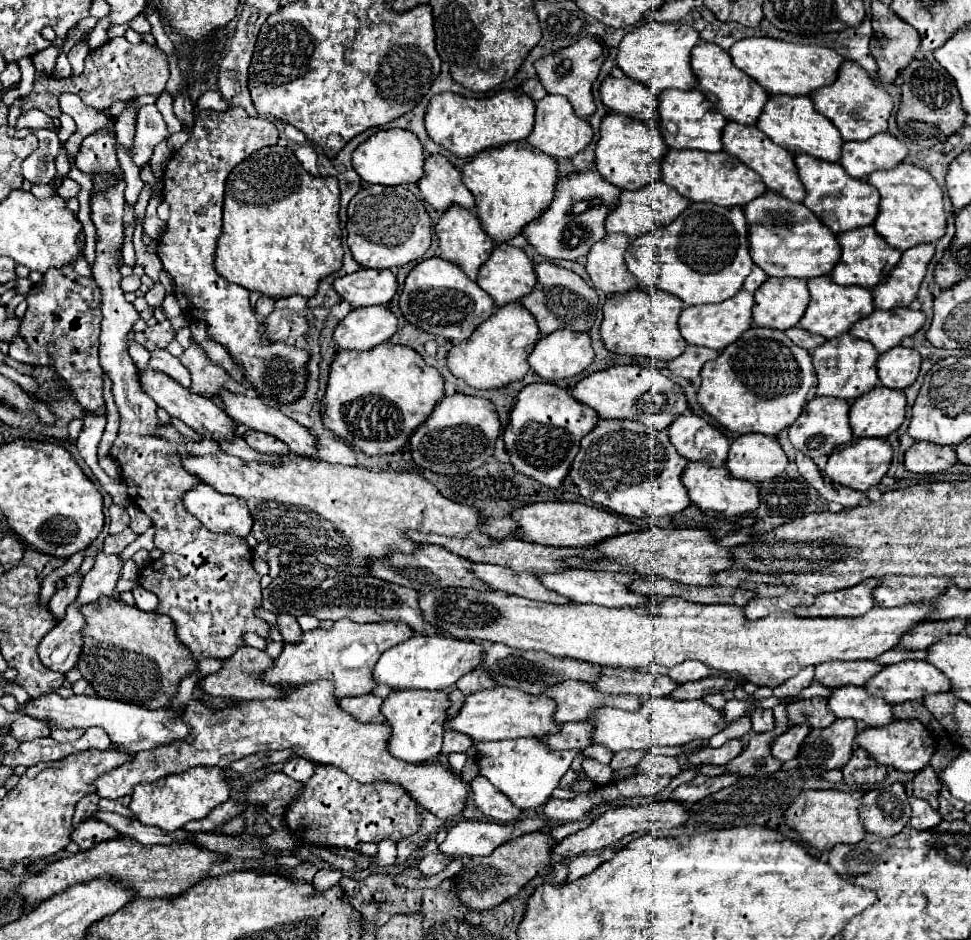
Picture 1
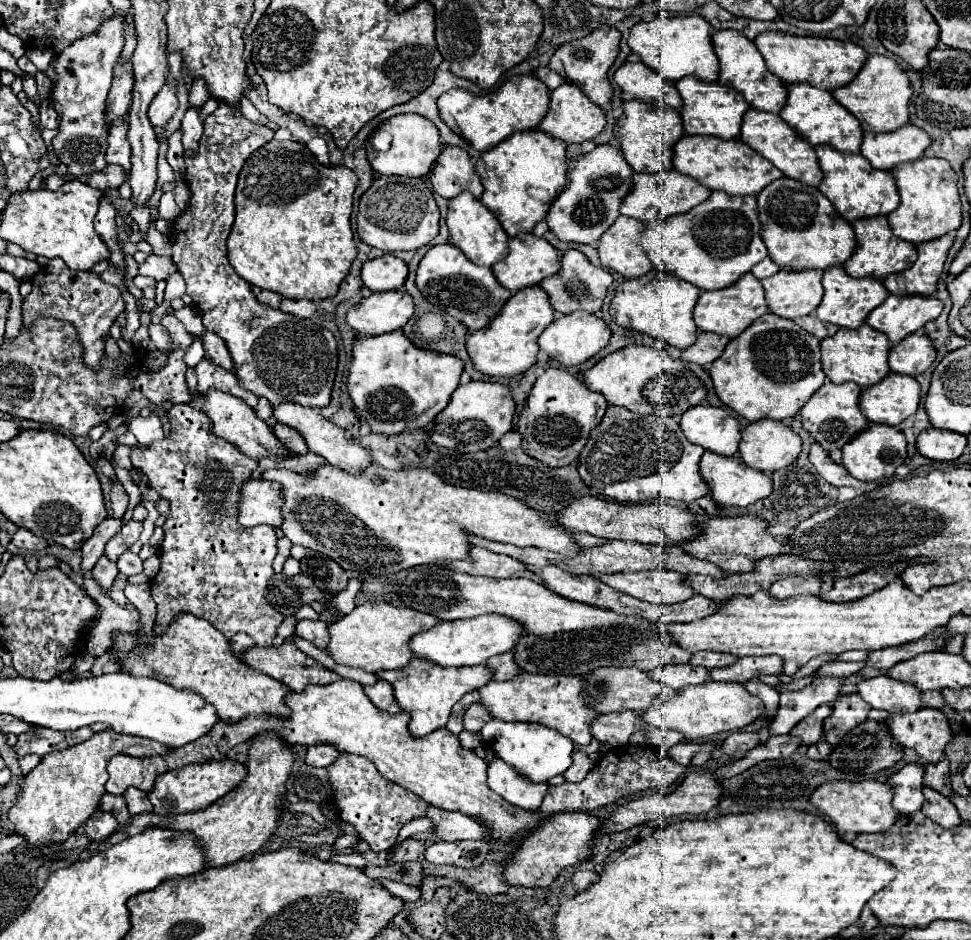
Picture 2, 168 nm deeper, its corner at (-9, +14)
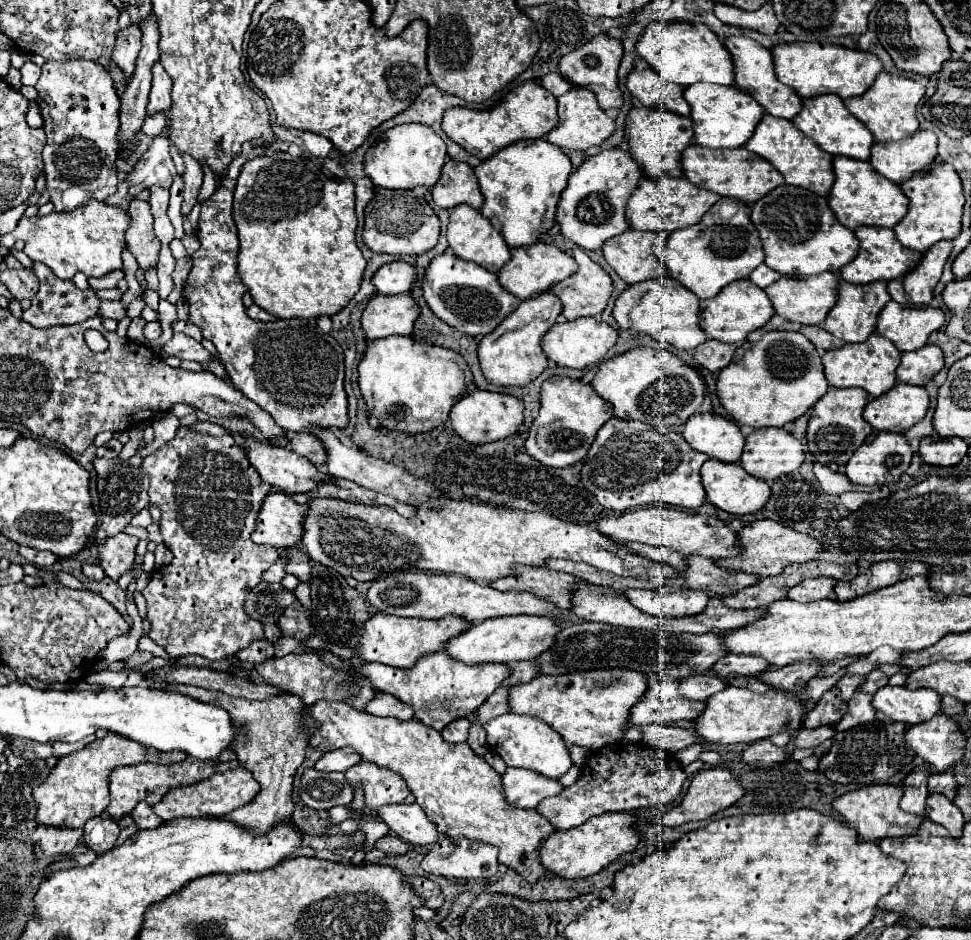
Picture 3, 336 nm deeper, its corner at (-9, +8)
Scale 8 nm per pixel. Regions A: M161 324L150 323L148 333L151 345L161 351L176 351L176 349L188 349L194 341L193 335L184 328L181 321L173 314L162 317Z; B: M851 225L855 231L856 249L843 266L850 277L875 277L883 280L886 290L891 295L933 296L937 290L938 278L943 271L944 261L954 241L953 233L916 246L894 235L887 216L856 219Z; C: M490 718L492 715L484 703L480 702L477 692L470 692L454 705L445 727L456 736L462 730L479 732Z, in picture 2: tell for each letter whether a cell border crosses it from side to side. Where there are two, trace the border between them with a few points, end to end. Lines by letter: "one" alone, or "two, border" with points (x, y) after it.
A: two, border (161, 323), (167, 331), (170, 350)
B: two, border (917, 246), (915, 261), (908, 268), (888, 274), (883, 280)
C: two, border (478, 700), (465, 711), (462, 717), (464, 729)

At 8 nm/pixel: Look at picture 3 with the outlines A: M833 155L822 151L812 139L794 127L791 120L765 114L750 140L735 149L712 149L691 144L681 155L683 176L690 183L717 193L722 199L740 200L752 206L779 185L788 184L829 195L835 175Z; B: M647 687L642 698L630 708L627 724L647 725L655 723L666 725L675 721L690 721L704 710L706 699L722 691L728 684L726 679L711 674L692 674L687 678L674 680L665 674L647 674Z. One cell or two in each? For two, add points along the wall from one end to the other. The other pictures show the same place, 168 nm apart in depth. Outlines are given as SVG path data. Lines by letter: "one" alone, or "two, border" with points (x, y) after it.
A: two, border (742, 146), (765, 158), (781, 173), (785, 183)
B: two, border (678, 680), (676, 689), (680, 695), (704, 702)

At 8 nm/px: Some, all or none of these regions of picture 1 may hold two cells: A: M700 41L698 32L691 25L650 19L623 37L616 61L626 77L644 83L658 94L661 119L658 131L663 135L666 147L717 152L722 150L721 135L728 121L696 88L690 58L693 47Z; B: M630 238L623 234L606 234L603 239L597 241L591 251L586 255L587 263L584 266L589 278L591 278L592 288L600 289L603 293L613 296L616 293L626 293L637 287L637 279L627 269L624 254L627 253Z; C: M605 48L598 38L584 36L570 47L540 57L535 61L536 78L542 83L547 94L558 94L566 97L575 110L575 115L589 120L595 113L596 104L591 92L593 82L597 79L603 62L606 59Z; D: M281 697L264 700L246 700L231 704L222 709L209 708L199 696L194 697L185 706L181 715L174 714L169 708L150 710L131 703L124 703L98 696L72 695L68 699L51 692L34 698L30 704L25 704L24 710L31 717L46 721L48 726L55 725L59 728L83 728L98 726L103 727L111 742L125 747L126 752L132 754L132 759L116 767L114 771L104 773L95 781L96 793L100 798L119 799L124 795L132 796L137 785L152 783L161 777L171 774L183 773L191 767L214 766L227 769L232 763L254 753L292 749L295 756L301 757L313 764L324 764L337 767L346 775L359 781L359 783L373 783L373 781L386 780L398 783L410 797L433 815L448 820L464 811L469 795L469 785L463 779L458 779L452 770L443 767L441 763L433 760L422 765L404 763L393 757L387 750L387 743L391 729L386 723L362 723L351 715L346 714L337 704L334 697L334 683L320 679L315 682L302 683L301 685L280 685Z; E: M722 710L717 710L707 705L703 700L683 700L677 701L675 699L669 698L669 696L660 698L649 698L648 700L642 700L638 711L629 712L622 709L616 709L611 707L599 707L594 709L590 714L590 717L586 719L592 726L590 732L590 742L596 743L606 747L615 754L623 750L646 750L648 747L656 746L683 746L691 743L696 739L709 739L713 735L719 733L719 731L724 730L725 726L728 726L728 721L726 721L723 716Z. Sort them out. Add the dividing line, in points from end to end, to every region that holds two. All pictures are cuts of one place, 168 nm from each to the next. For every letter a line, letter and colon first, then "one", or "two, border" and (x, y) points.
A: two, border (695, 88), (666, 88), (658, 94)
B: one
C: one
D: two, border (180, 715), (188, 727), (188, 733), (185, 736), (132, 754)
E: one

